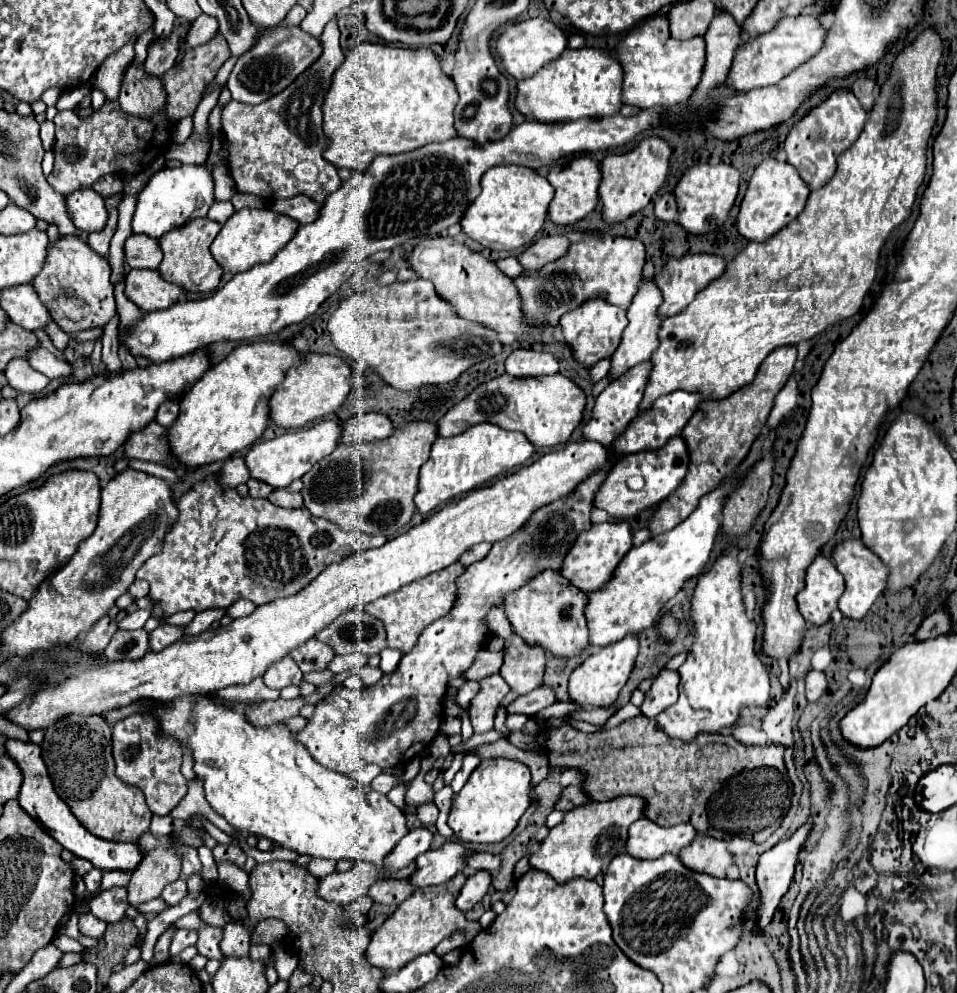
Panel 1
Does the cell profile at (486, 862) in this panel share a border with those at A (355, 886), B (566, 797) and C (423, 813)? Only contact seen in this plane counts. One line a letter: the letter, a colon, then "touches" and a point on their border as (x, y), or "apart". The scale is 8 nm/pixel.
A: apart
B: apart
C: apart

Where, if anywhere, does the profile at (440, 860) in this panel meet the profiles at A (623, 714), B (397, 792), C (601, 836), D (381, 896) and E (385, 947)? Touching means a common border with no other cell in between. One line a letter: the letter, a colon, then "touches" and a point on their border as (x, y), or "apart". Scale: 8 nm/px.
A: apart
B: apart
C: apart
D: touches (410, 883)
E: touches (439, 884)

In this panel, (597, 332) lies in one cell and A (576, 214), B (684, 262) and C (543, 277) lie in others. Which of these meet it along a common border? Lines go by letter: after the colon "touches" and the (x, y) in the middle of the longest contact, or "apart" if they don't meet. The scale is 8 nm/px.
A: apart
B: apart
C: touches (589, 300)

